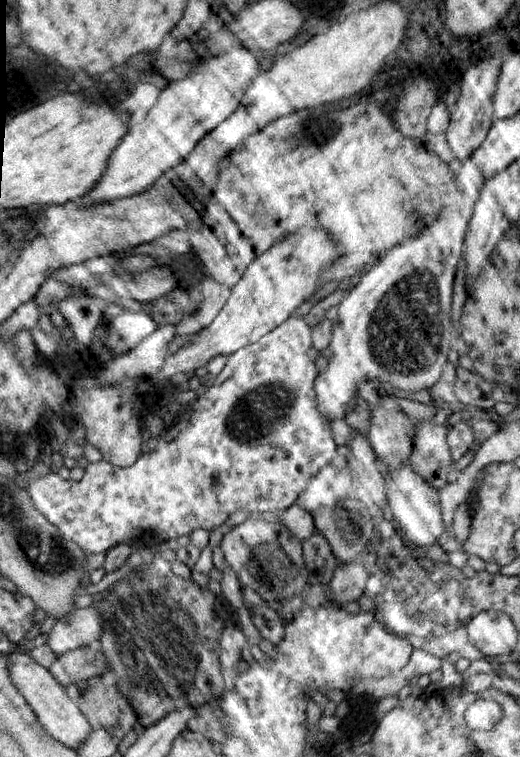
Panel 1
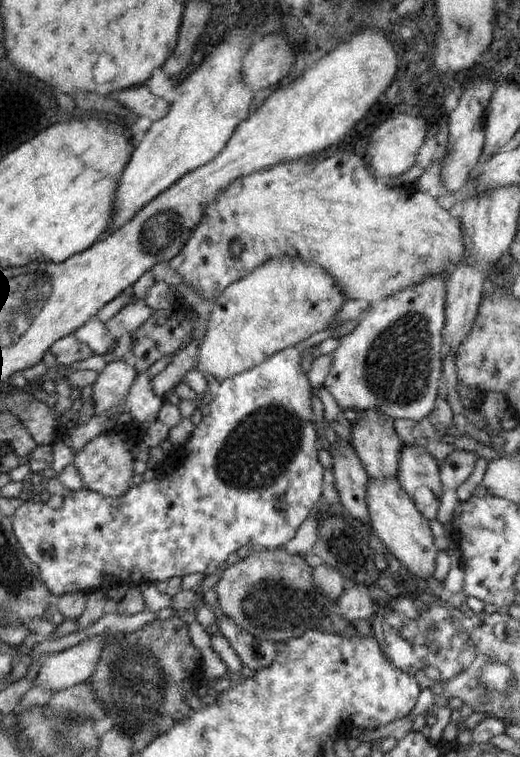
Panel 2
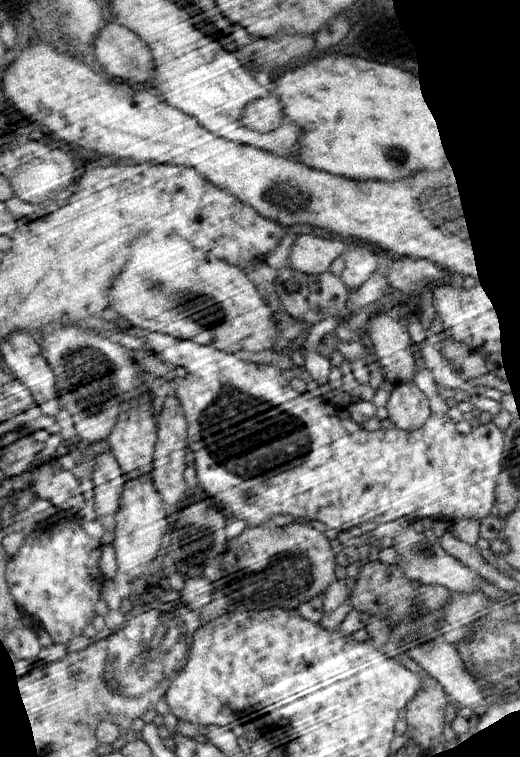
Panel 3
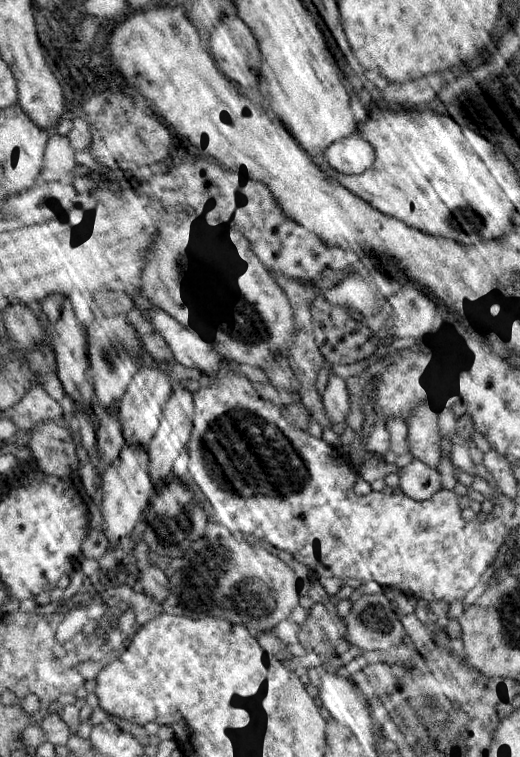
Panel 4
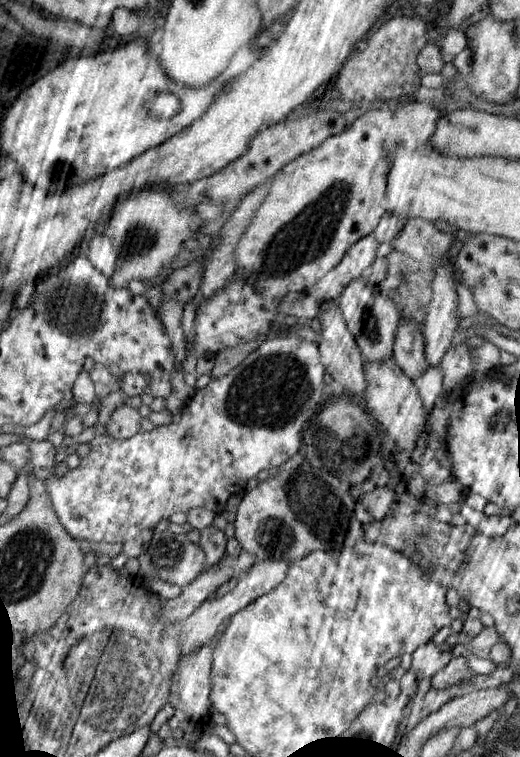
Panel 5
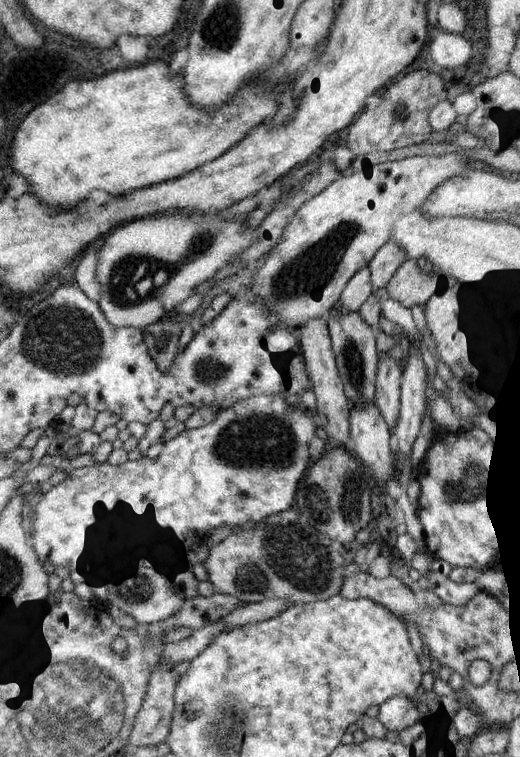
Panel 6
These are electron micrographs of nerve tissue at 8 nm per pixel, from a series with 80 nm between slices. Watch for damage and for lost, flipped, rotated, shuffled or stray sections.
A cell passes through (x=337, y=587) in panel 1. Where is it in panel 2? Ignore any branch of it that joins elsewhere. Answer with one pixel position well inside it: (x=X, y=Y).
(x=355, y=604)

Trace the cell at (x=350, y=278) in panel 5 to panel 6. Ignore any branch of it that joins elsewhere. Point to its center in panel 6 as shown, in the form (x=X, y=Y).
(x=360, y=288)

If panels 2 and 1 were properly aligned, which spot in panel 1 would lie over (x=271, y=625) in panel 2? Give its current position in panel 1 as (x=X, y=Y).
(x=275, y=589)

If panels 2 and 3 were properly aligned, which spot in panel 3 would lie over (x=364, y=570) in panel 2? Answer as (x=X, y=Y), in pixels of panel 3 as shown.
(x=186, y=574)

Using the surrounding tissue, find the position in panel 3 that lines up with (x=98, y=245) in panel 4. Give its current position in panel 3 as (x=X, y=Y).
(x=45, y=281)

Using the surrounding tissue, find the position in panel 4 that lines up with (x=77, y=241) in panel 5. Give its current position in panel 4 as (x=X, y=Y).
(x=447, y=286)

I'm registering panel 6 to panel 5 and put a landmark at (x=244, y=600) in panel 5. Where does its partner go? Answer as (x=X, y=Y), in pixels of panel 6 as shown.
(x=211, y=641)

